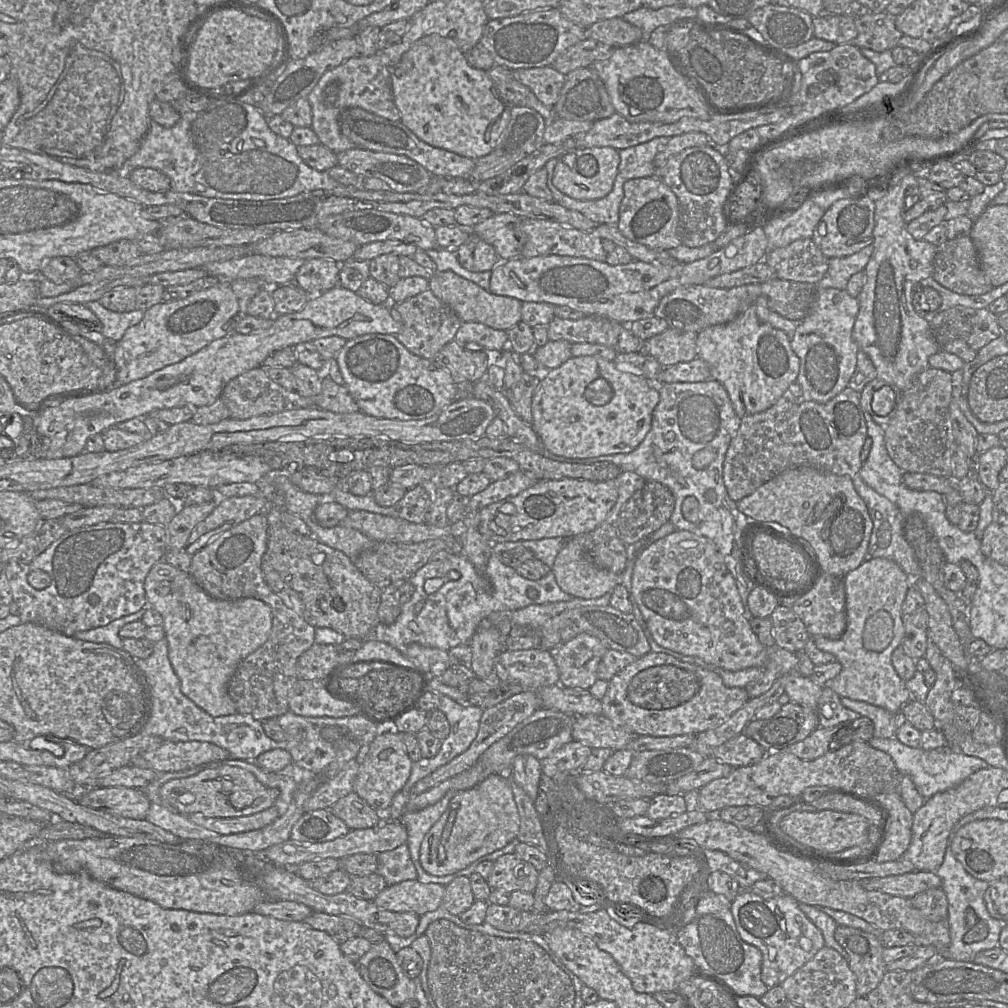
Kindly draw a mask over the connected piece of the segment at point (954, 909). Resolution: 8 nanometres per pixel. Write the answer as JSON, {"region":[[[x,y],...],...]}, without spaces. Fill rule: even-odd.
{"region":[[[950,843],[946,849],[944,860],[935,873],[942,881],[941,888],[946,893],[948,901],[948,923],[951,942],[946,950],[946,958],[972,962],[977,953],[999,947],[999,937],[1003,923],[990,916],[984,901],[984,894],[990,883],[970,875],[964,869],[963,865],[954,857]],[[977,919],[987,924],[988,935],[981,941],[966,943],[964,941],[964,935],[970,930],[970,927],[972,927],[974,923],[978,923]]]}

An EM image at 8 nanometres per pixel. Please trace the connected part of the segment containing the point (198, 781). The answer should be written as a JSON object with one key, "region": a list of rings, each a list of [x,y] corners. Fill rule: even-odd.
{"region":[[[224,764],[211,769],[203,769],[192,776],[171,779],[160,787],[159,794],[162,804],[179,814],[187,816],[200,813],[206,817],[230,818],[249,816],[270,808],[279,796],[279,790],[264,786],[251,772],[243,768]]]}

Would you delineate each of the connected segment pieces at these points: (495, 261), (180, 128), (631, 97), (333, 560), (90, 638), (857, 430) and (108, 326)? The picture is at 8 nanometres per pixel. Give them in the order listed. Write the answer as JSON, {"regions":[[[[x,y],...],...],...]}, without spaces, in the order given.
{"regions":[[[[470,231],[467,240],[454,251],[460,265],[471,272],[492,271],[502,262],[490,244]]],[[[238,100],[212,101],[198,112],[181,116],[172,127],[153,122],[138,151],[124,162],[119,173],[129,175],[136,168],[153,168],[167,175],[175,192],[187,192],[207,198],[262,201],[296,196],[315,190],[332,190],[344,186],[326,171],[308,166],[299,156],[297,147],[286,138],[275,134],[266,123],[262,111]]],[[[647,40],[615,48],[605,58],[595,61],[590,68],[594,69],[603,81],[615,111],[629,122],[673,123],[685,117],[709,120],[714,114],[682,75],[671,51],[668,53],[667,50],[659,50]]],[[[274,491],[271,503],[265,511],[268,519],[267,549],[262,557],[262,573],[270,589],[279,593],[290,588],[297,592],[303,601],[304,620],[315,628],[330,628],[342,633],[346,638],[366,639],[375,630],[381,628],[378,608],[381,600],[382,586],[370,582],[355,566],[354,561],[343,552],[331,548],[313,536],[304,536],[289,531],[281,521],[284,509],[282,491]]],[[[147,603],[136,613],[116,619],[106,626],[101,626],[85,631],[78,631],[73,635],[73,637],[88,642],[107,643],[117,649],[121,649],[123,648],[123,639],[121,639],[119,636],[120,629],[128,623],[141,620],[149,608],[150,605]]],[[[798,382],[766,411],[741,418],[723,465],[729,497],[738,502],[778,474],[792,468],[814,467],[836,475],[859,475],[861,451],[868,437],[860,393],[847,386],[826,403],[806,400]]],[[[99,301],[83,303],[101,322],[101,334],[116,342],[121,340],[126,330],[138,324],[146,310],[136,309],[130,312],[115,312],[101,305]]]]}

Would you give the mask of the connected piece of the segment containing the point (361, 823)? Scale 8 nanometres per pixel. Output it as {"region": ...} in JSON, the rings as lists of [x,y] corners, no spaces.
{"region":[[[354,791],[340,798],[328,810],[343,820],[350,830],[371,828],[384,820],[383,814],[371,808]]]}

